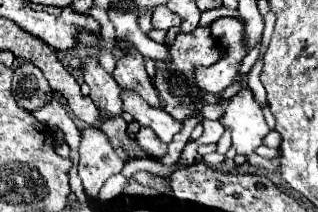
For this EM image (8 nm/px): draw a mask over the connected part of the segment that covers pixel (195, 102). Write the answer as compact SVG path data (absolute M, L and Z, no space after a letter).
M198 27L192 33L178 33L174 43L168 47L170 63L156 63L156 75L152 77L152 85L160 95L160 109L170 113L176 121L184 121L192 115L198 115L204 103L198 99L200 87L194 77L196 67L210 67L222 59L222 49L210 33L210 27Z

